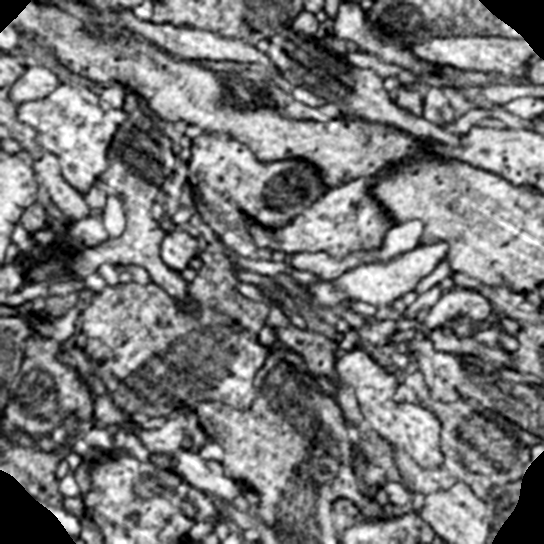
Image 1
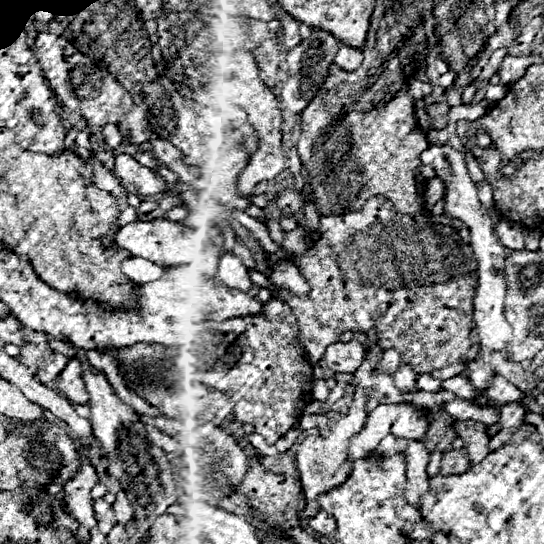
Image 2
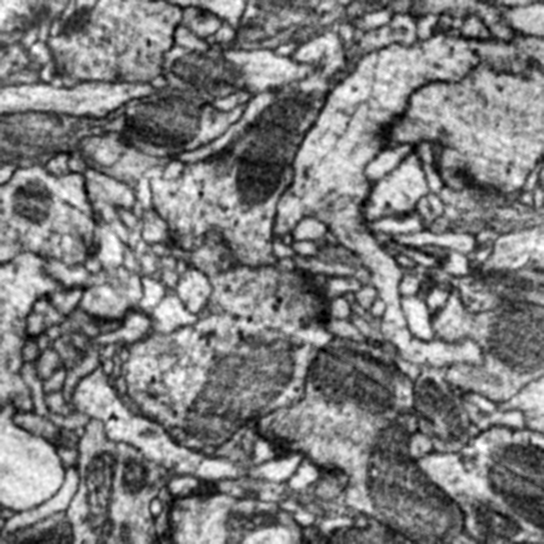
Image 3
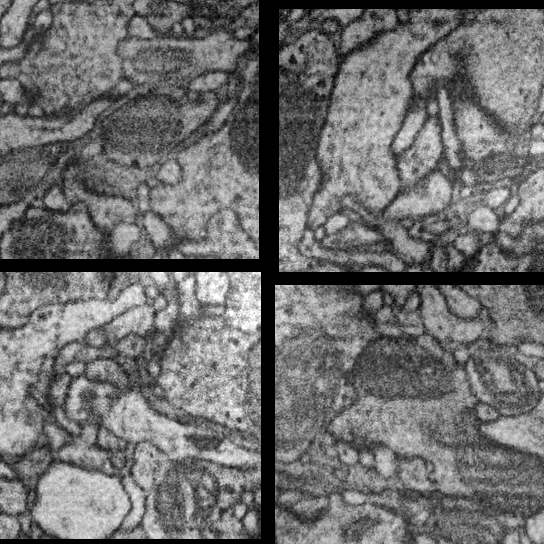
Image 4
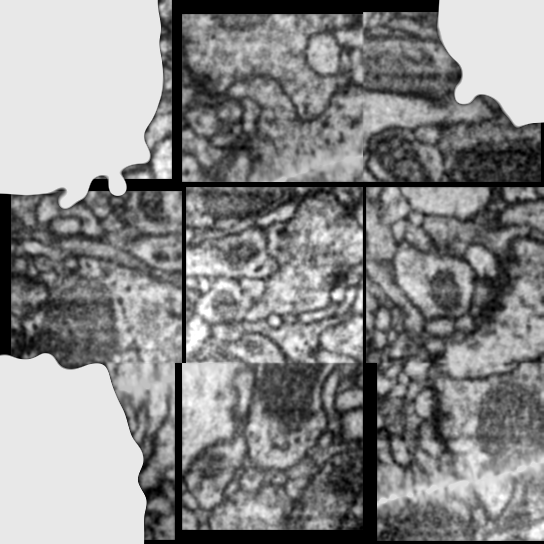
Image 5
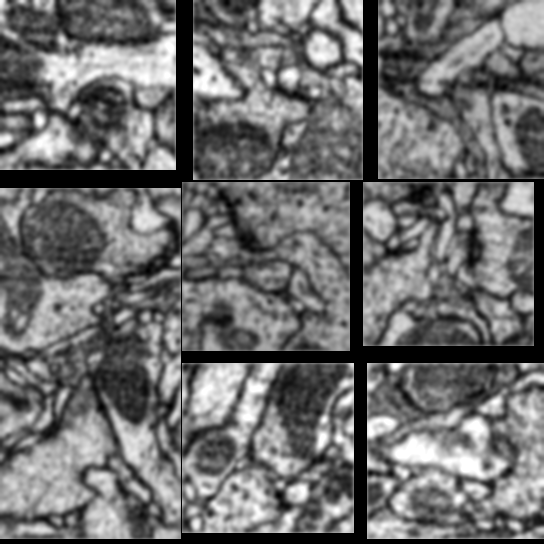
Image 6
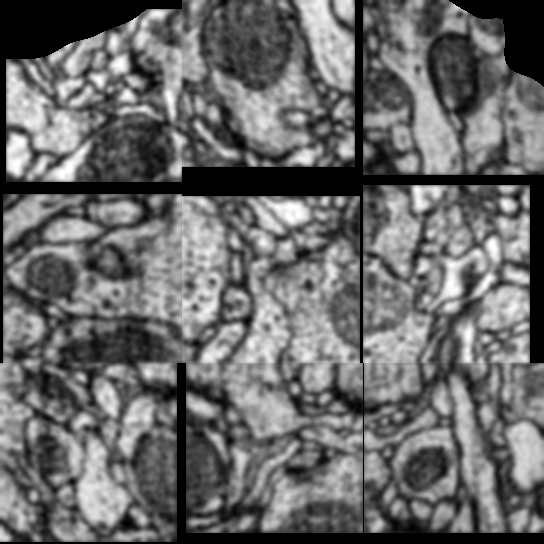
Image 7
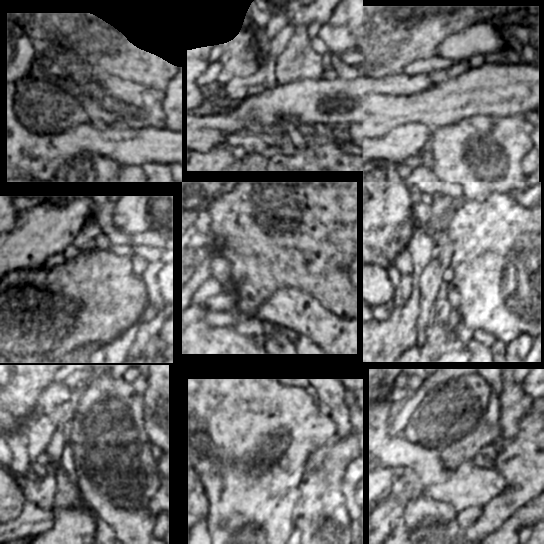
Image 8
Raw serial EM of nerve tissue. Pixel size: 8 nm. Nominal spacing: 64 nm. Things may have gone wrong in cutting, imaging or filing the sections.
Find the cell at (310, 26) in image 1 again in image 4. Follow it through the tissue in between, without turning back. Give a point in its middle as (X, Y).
(137, 26)

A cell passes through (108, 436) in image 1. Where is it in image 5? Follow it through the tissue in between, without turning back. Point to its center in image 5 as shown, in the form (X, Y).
(67, 227)

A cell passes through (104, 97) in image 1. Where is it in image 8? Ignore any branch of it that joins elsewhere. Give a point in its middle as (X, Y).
(518, 350)

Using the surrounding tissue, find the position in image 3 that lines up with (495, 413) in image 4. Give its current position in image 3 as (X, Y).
(423, 445)

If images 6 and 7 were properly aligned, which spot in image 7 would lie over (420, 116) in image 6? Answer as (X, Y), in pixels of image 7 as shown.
(425, 366)

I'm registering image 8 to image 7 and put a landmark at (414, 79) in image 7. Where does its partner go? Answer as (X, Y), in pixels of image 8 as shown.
(63, 153)

